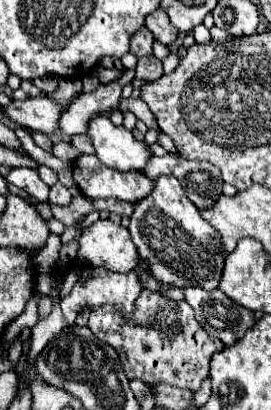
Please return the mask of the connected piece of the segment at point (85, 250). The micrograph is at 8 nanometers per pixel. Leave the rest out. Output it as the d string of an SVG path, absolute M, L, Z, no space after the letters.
M110 219L104 221L96 221L94 225L86 227L82 231L82 235L78 237L78 259L90 263L92 267L106 267L110 271L118 271L118 273L128 273L136 267L138 263L138 251L134 251L134 243L130 239L130 233L126 227L112 223Z

